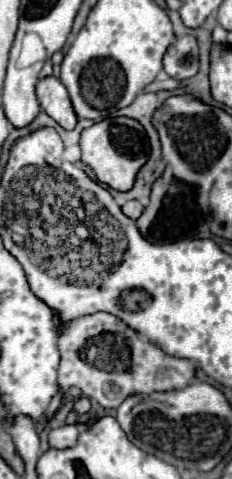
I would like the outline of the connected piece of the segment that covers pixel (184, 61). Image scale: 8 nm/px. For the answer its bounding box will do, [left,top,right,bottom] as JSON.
[164,36,198,80]

